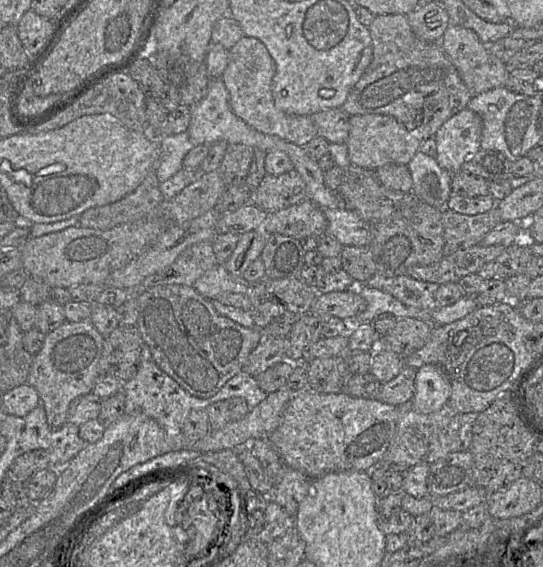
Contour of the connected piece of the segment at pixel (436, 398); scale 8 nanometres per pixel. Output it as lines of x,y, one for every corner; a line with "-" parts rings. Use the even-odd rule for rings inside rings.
435,364
416,369
415,392
412,403
420,413
432,413
448,402
451,385
444,370

